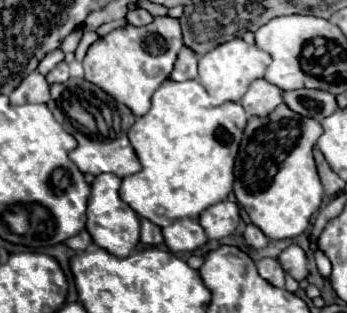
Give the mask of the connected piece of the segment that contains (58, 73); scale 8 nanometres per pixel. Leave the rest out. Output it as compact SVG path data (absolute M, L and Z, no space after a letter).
M59 62L49 74L47 74L47 82L55 84L55 82L67 82L69 80L69 66L67 62Z

